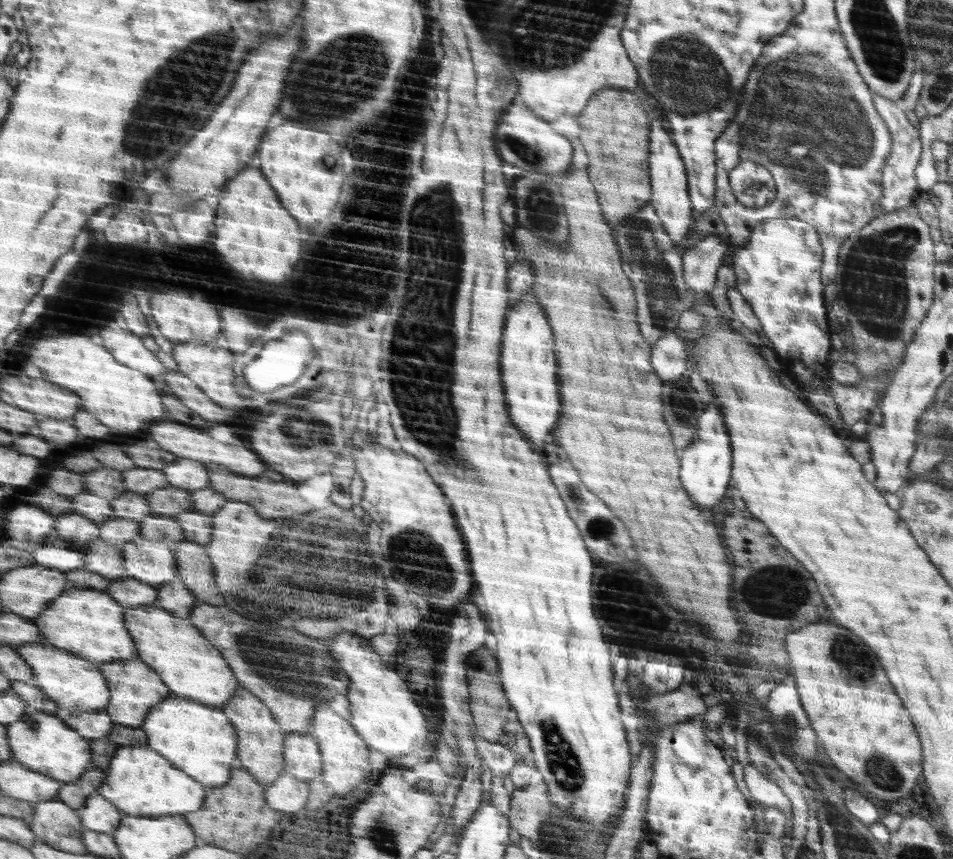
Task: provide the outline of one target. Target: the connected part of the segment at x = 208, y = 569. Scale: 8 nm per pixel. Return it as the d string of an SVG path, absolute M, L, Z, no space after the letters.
M186 540L175 548L178 574L199 598L200 604L227 607L227 599L219 586L216 567L208 547Z

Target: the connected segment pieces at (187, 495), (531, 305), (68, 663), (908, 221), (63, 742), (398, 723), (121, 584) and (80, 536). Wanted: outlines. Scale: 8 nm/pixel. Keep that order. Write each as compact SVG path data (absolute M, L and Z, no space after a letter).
M174 485L144 495L144 497L150 501L154 514L158 515L176 517L178 514L192 511L194 508L192 491Z
M534 296L522 297L512 309L503 330L504 386L508 388L508 402L512 406L512 420L530 436L536 448L544 442L548 430L556 426L560 396L556 384L556 352L550 318Z
M30 643L19 646L18 651L36 671L36 678L32 682L42 688L48 697L58 702L58 706L72 712L105 710L110 706L112 687L108 677L104 675L104 664L95 663L52 644Z
M915 204L892 213L880 214L843 244L839 251L839 264L838 304L848 316L848 325L854 336L852 346L856 348L855 366L862 376L862 382L857 386L843 386L831 375L826 378L826 382L828 392L839 408L840 419L852 426L855 422L868 419L882 390L890 384L886 381L888 370L903 359L907 344L915 338L918 325L923 322L930 304L934 302L936 259L928 224L918 216Z
M32 710L24 720L9 725L10 743L14 760L29 766L32 770L56 777L65 783L78 782L92 767L94 749L92 741L80 735L71 725L56 714Z
M340 634L332 642L332 654L340 660L340 666L351 676L348 688L352 724L360 728L360 736L368 740L372 750L382 752L390 762L398 762L402 754L424 754L428 746L428 726L422 708L414 702L406 682L392 670L388 670L368 642L354 634Z
M118 578L110 585L108 594L115 597L127 610L154 605L160 597L160 588L138 578Z
M71 513L70 515L62 515L56 518L56 531L58 536L64 538L70 544L88 544L89 542L100 541L102 536L102 524L92 520L80 513Z

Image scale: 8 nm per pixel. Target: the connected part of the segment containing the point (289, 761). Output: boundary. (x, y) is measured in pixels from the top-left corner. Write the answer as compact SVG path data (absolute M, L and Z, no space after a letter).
M286 732L286 766L284 771L298 780L314 780L323 771L322 749L309 732Z

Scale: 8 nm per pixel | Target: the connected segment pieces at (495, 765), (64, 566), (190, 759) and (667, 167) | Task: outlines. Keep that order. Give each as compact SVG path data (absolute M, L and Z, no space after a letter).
M475 734L474 745L476 745L478 753L483 756L483 760L490 768L494 778L504 778L512 767L522 760L520 755L512 752L505 744L489 742L478 734Z
M45 546L36 552L36 564L48 568L57 568L65 572L70 570L84 569L86 567L86 553L78 550L70 550L64 546Z
M174 696L152 708L143 728L149 733L150 747L167 756L178 768L184 768L190 776L196 776L202 784L224 786L232 780L232 768L238 763L238 735L224 708Z
M658 120L652 122L652 206L655 213L662 221L663 227L673 241L674 245L687 240L690 226L694 222L692 218L692 206L688 198L688 185L686 182L687 168L684 168L681 153L678 146L674 146L673 138L668 136L668 132L662 128L662 124Z

